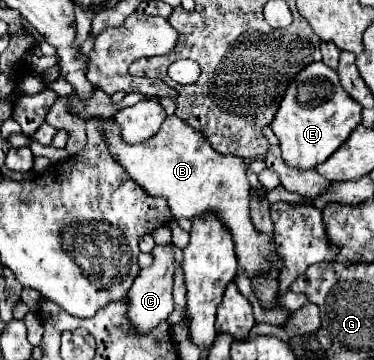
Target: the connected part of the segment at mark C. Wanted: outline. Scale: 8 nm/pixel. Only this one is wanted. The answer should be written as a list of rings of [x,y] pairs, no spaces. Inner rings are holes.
[[[156,245],[152,255],[154,255],[154,265],[148,269],[140,269],[140,273],[136,275],[136,279],[128,291],[128,325],[136,333],[142,333],[142,335],[154,331],[174,311],[174,301],[172,301],[174,255],[172,255],[172,247]]]

